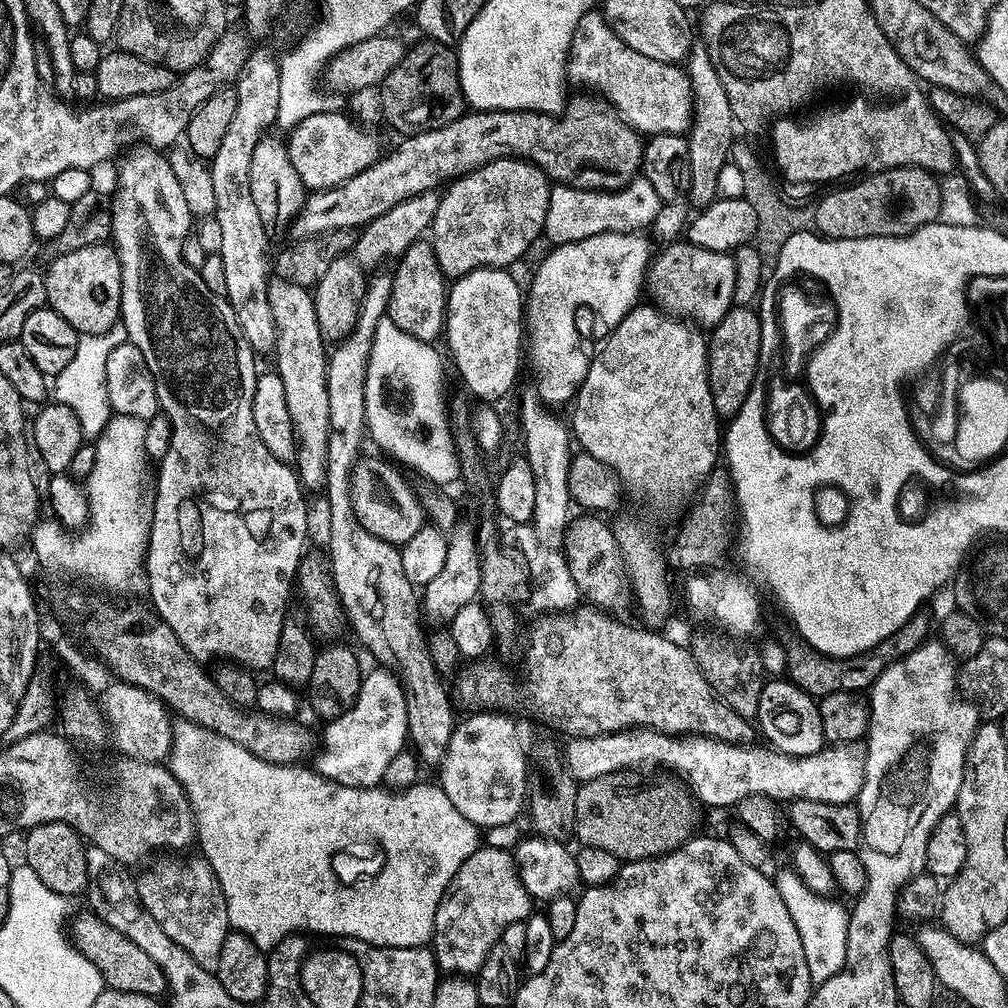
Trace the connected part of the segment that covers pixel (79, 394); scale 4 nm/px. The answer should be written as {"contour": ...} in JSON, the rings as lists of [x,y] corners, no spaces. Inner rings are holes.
{"contour":[[[115,331],[104,332],[102,335],[81,336],[79,344],[75,348],[75,354],[66,369],[60,371],[58,376],[53,379],[53,401],[74,410],[83,439],[95,440],[111,420],[111,404],[106,390],[106,362],[109,360],[110,353],[121,342],[121,335]]]}

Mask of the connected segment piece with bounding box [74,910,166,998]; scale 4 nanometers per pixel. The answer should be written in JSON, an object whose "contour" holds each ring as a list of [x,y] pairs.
{"contour":[[[85,910],[77,918],[74,946],[98,969],[100,975],[104,977],[107,987],[153,998],[165,995],[166,981],[158,962],[154,962],[154,958],[150,958],[150,954],[146,954],[146,950],[134,946],[134,942],[130,942],[130,938],[126,938],[118,930],[111,928],[95,912]]]}

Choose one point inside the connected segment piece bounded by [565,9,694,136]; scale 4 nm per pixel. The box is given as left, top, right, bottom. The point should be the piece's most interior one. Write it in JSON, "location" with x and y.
{"location":[598,58]}

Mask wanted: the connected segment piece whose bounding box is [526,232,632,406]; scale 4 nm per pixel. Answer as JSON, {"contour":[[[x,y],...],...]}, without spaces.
{"contour":[[[610,232],[553,247],[553,252],[541,262],[532,285],[526,288],[526,352],[532,355],[530,364],[542,374],[545,395],[556,397],[560,406],[575,397],[588,373],[590,356],[584,353],[584,340],[576,321],[580,308],[611,318],[625,316],[632,309],[628,302],[628,272],[620,272],[618,278],[618,266],[610,268],[610,262],[602,262],[602,248],[610,248]]]}

